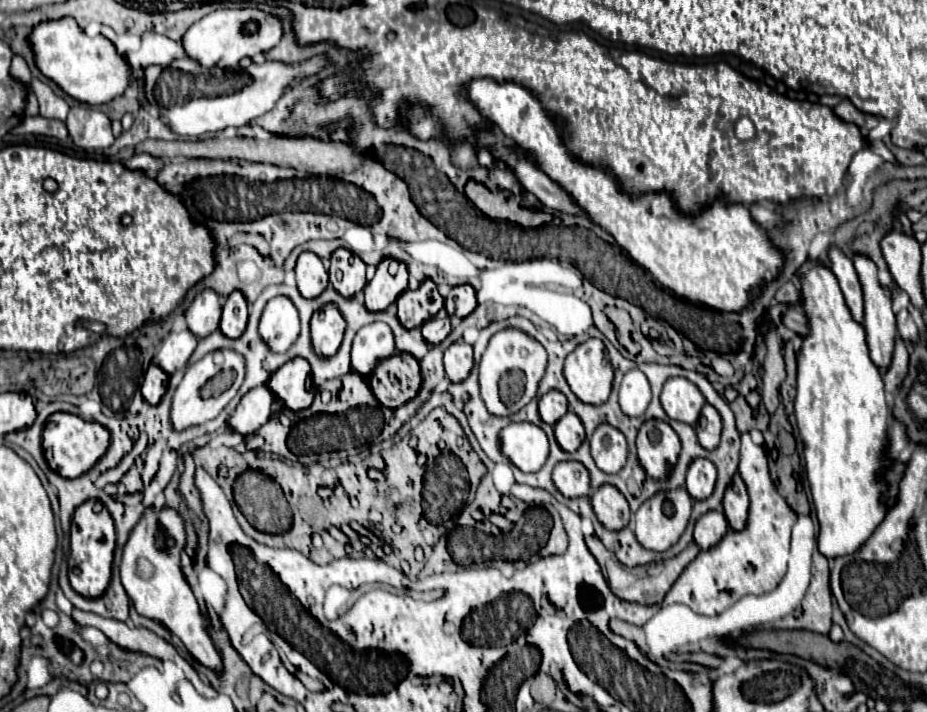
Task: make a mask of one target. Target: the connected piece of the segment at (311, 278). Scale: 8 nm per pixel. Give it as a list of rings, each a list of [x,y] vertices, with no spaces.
[[[302,253],[296,263],[296,285],[302,297],[314,299],[328,285],[328,273],[314,253]]]

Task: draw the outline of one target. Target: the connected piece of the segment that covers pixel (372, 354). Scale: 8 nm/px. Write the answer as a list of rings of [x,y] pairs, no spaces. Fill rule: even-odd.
[[[370,323],[362,327],[352,343],[352,367],[362,377],[370,377],[376,365],[394,355],[394,337],[386,323]]]

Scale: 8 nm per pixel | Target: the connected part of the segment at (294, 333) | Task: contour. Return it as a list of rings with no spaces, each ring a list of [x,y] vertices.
[[[274,297],[262,313],[258,331],[270,351],[284,353],[300,333],[300,321],[294,303],[288,297]]]

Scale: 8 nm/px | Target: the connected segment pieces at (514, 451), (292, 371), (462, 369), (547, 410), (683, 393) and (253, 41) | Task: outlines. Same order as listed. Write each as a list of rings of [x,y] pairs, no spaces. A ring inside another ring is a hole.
[[[510,423],[500,431],[500,449],[522,473],[536,473],[548,459],[548,437],[532,423]]]
[[[300,357],[288,361],[278,371],[274,371],[266,385],[290,411],[302,411],[310,407],[314,399],[310,365],[306,359]]]
[[[464,341],[452,343],[444,353],[444,371],[452,383],[462,383],[472,369],[472,347]]]
[[[550,391],[544,397],[540,397],[538,411],[540,411],[540,417],[542,417],[544,423],[556,425],[558,419],[566,415],[568,401],[566,401],[566,397],[560,391]]]
[[[674,377],[664,383],[660,403],[670,419],[686,425],[696,425],[706,399],[694,383],[684,377]]]
[[[258,7],[218,9],[196,21],[184,35],[184,49],[188,57],[196,59],[202,67],[236,67],[242,57],[254,57],[276,47],[284,37],[282,19]]]

